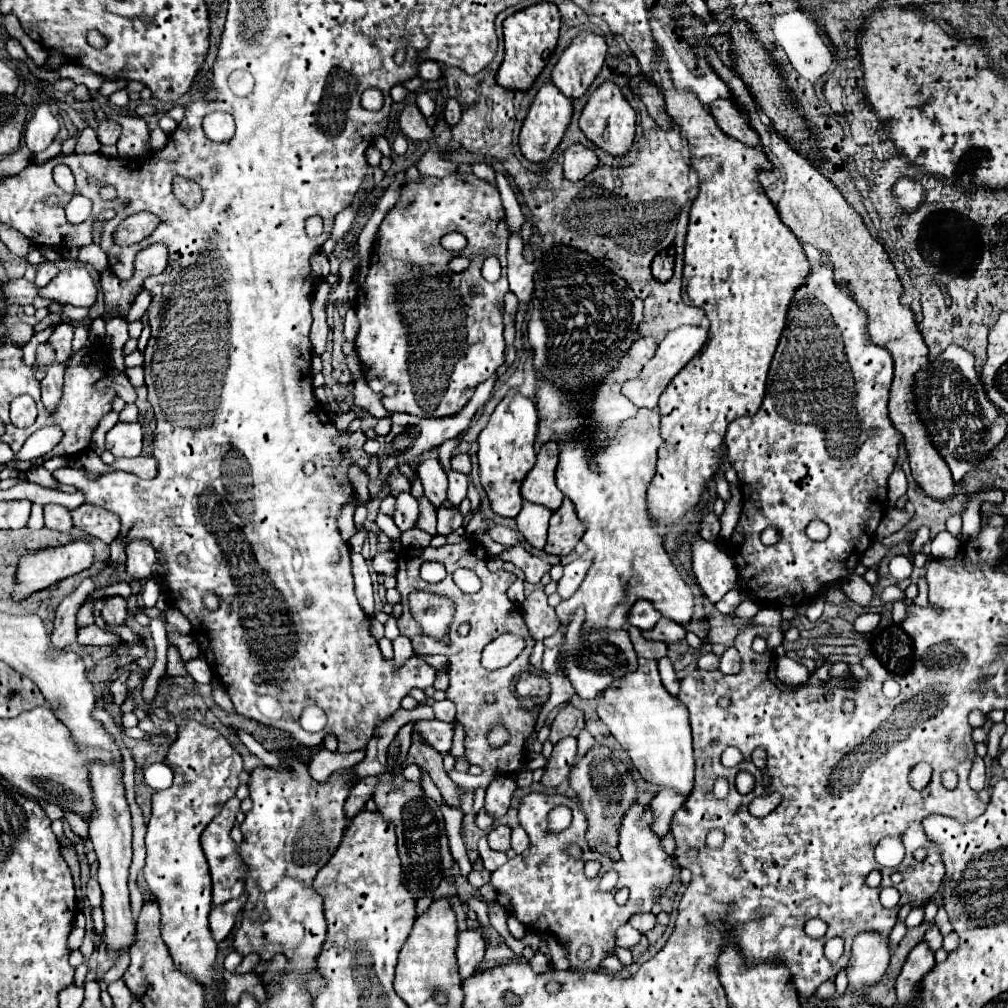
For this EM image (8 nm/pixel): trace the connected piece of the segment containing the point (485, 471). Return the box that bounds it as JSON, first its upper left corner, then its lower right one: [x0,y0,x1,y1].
[478,389,538,517]

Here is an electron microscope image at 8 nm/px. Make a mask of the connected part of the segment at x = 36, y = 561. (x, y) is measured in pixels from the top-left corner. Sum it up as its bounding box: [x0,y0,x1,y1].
[12,539,94,605]

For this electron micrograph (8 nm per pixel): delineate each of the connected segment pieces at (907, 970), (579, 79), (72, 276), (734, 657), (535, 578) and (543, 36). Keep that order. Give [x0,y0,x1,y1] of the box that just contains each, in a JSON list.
[[896,941,934,1005],[552,31,606,99],[42,267,96,307],[718,647,740,675],[490,545,550,585],[496,3,560,91]]

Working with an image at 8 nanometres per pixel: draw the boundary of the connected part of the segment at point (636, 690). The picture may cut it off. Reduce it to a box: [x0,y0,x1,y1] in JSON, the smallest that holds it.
[598,661,694,795]

